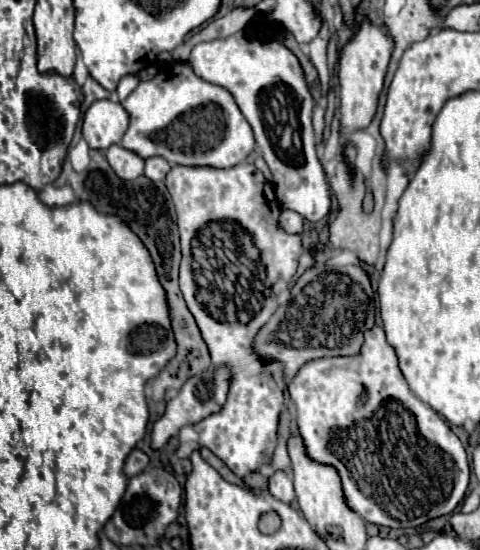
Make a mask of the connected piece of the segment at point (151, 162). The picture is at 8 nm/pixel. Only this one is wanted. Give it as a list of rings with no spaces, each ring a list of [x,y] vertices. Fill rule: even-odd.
[[[149,157],[149,159],[145,161],[145,175],[147,175],[149,179],[163,181],[165,175],[169,173],[169,169],[171,169],[171,165],[169,165],[169,161],[163,159],[163,157]]]

